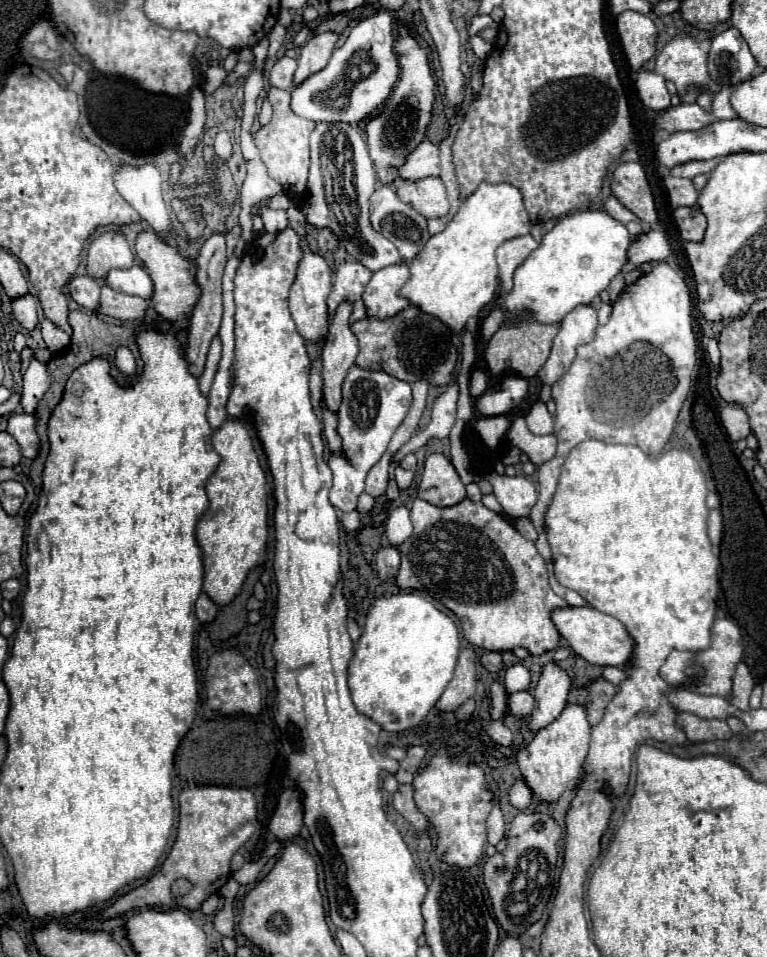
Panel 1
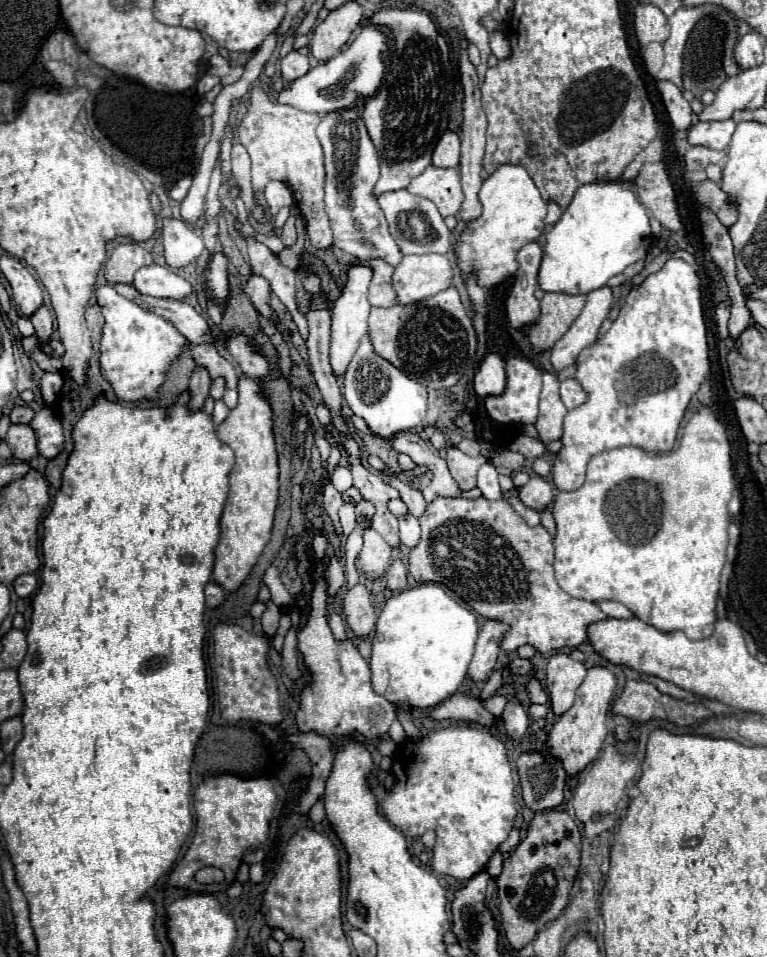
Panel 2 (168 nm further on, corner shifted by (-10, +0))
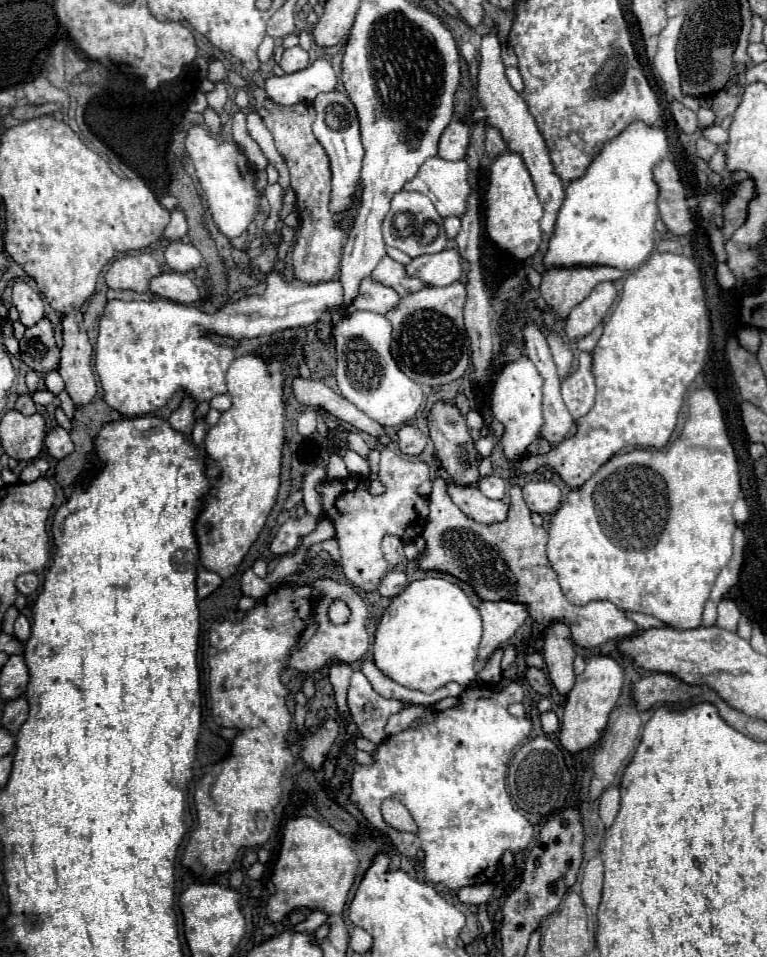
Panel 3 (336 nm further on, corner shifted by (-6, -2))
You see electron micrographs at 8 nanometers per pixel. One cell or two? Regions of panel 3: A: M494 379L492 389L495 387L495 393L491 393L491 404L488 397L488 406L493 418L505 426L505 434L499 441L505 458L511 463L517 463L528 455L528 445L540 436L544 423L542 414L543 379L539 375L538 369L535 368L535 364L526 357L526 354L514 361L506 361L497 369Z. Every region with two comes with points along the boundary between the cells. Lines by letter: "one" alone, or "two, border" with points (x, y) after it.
A: one

